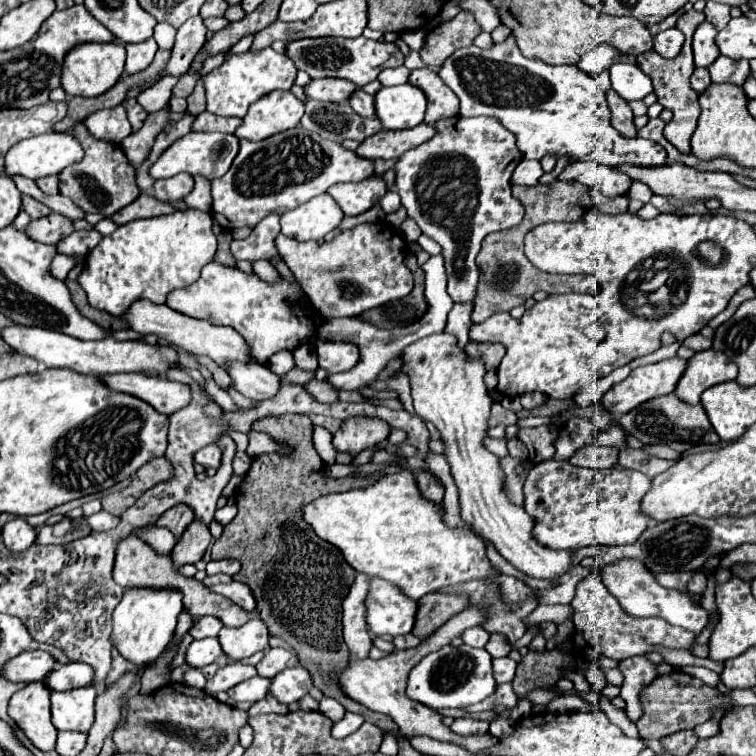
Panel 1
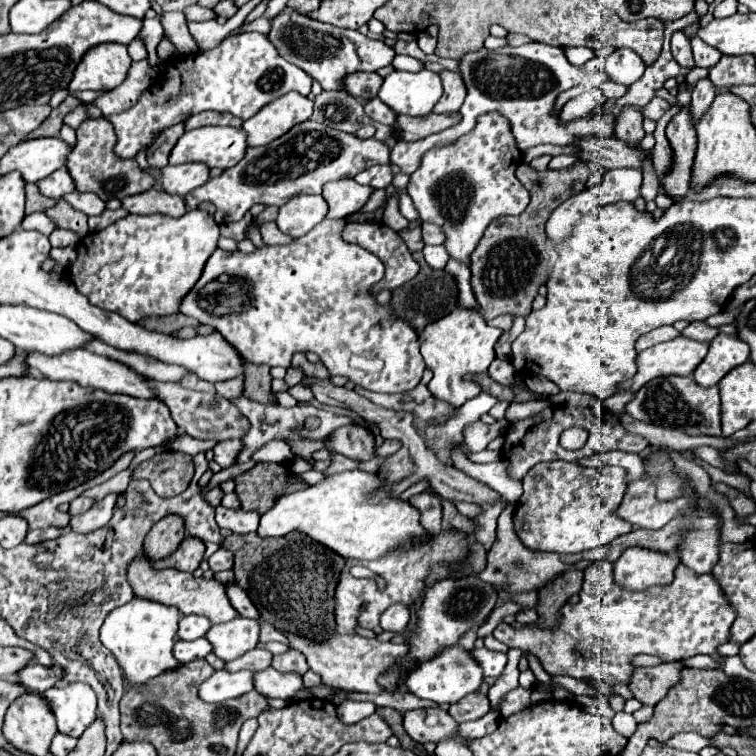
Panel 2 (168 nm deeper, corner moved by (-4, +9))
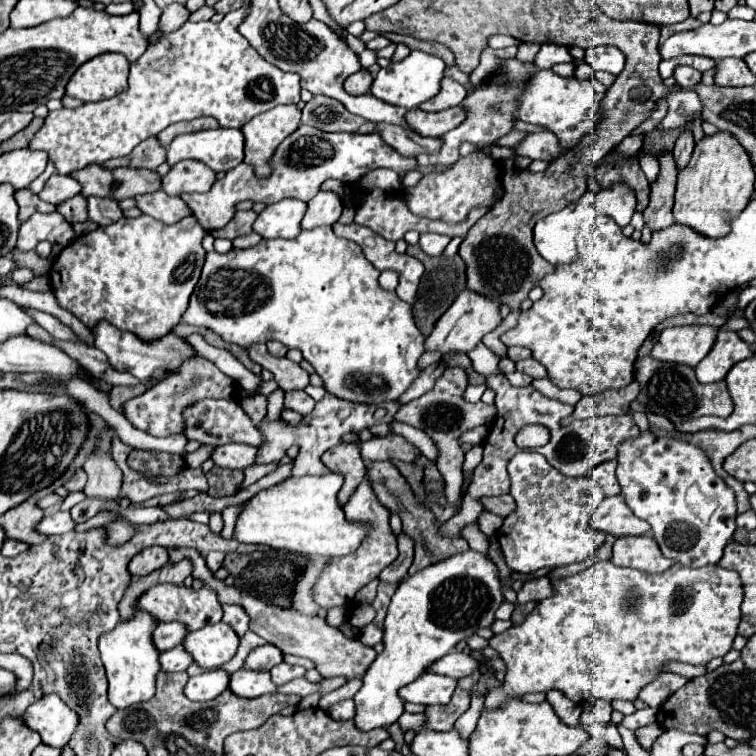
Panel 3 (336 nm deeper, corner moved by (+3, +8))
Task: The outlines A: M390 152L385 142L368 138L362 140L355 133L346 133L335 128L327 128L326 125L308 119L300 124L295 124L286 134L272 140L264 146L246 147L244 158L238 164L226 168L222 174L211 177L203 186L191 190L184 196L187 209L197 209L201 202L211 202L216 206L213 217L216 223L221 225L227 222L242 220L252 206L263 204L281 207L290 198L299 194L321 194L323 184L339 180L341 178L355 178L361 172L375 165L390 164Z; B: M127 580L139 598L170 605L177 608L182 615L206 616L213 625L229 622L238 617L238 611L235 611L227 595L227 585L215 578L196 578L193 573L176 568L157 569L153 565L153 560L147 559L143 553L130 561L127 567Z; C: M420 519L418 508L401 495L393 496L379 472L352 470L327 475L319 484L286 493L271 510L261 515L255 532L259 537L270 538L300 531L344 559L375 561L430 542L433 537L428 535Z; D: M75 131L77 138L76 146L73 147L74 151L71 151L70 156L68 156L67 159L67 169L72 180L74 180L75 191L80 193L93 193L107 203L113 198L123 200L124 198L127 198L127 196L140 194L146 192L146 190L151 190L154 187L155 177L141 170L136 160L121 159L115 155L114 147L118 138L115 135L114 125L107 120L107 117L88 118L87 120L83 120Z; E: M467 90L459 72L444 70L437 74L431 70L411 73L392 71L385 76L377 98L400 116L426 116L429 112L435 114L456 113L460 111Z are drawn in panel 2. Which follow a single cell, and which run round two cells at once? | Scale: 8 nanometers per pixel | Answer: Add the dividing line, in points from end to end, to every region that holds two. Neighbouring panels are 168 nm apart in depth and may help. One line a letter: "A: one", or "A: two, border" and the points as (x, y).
A: one
B: one
C: one
D: one
E: two, border (439, 74), (442, 93), (433, 105), (433, 111)

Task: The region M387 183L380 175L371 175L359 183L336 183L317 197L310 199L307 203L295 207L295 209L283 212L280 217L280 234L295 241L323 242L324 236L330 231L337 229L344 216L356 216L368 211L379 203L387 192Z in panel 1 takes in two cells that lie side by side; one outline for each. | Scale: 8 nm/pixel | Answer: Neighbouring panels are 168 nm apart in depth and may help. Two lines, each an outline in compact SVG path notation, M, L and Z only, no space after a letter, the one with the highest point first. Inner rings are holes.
M371 175L359 183L336 183L325 191L334 199L344 216L356 216L379 203L387 192L387 183L380 175Z
M326 192L280 217L280 234L295 241L323 242L324 236L337 229L344 215Z

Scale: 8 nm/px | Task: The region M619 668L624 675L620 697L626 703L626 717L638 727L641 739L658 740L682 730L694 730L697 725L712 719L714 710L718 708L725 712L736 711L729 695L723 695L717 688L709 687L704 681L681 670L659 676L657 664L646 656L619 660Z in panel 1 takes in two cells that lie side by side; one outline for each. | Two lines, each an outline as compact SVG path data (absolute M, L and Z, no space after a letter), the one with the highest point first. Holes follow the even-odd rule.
M646 656L631 657L619 660L619 668L624 675L624 683L620 688L620 697L626 703L626 717L634 724L642 718L643 708L640 695L642 690L659 677L657 664Z
M672 670L671 673L661 675L641 692L643 714L635 724L638 727L639 737L641 739L662 739L674 733L678 734L682 730L694 730L697 725L712 719L715 709L722 708L725 712L736 711L734 701L728 696L681 670Z

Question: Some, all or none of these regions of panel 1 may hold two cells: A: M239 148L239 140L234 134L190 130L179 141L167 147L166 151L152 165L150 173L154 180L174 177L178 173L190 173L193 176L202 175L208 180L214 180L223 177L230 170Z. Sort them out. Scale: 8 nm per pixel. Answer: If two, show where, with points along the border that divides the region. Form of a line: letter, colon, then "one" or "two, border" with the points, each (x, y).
A: one

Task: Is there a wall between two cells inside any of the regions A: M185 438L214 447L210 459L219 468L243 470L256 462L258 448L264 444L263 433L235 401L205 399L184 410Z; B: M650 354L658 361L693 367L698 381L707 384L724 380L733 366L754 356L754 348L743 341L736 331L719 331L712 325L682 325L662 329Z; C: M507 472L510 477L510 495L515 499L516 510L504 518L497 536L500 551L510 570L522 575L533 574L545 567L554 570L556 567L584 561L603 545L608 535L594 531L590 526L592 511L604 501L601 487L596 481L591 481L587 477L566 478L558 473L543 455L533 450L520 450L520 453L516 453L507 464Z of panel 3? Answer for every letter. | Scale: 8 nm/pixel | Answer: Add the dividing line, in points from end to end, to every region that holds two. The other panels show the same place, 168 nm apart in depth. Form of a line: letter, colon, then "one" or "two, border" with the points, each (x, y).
A: two, border (214, 447), (218, 444), (238, 442), (250, 444), (257, 448)
B: two, border (719, 331), (711, 348), (694, 368)
C: one

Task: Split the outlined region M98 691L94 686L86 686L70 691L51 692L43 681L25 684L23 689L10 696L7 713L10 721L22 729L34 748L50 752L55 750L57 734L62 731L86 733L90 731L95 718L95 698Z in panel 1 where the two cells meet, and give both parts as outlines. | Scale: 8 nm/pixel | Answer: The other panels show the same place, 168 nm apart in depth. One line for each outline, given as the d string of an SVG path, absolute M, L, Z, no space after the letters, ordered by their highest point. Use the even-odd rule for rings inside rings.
M43 681L33 682L11 695L7 706L10 721L22 729L35 749L43 752L55 750L58 734L51 721L50 696Z
M94 686L51 692L51 721L56 730L88 734L95 718L97 694Z

